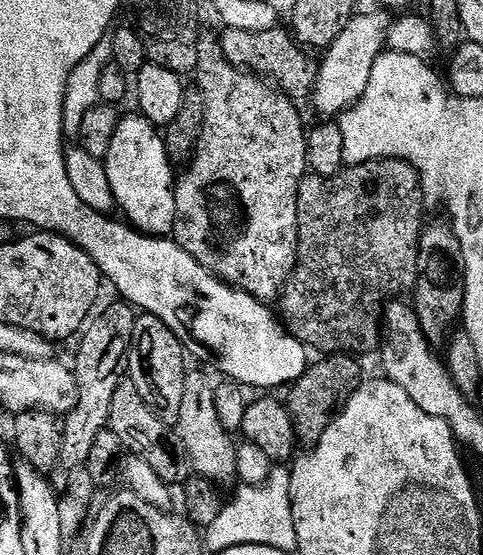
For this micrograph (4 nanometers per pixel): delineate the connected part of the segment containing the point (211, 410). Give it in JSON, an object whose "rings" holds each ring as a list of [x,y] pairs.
{"rings":[[[189,371],[184,378],[182,390],[182,410],[178,410],[178,422],[175,431],[188,455],[191,471],[204,480],[213,480],[216,484],[228,484],[237,479],[236,449],[238,447],[233,433],[222,426],[214,402],[216,384],[204,372]]]}

